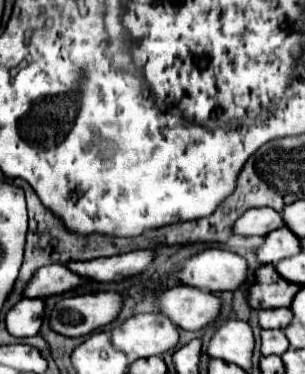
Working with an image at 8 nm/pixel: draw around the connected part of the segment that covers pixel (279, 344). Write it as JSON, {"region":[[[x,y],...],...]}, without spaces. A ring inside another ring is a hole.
{"region":[[[281,329],[261,331],[261,353],[263,355],[283,355],[289,349],[289,341]]]}

